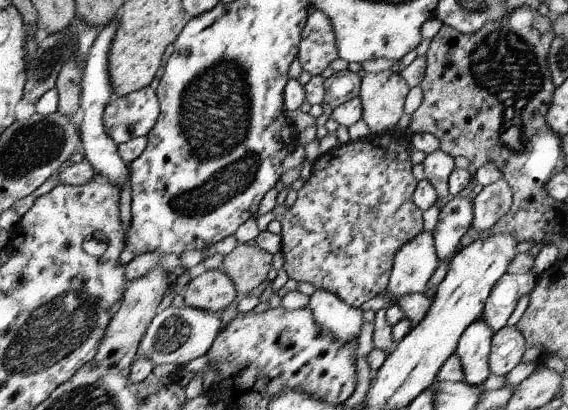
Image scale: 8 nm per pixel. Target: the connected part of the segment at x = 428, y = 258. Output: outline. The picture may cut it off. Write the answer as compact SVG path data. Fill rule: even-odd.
M421 231L413 239L409 239L401 250L394 256L393 274L390 275L387 294L392 302L397 303L400 296L409 293L423 293L426 290L427 281L439 266L438 256L434 245L434 236L429 231Z

